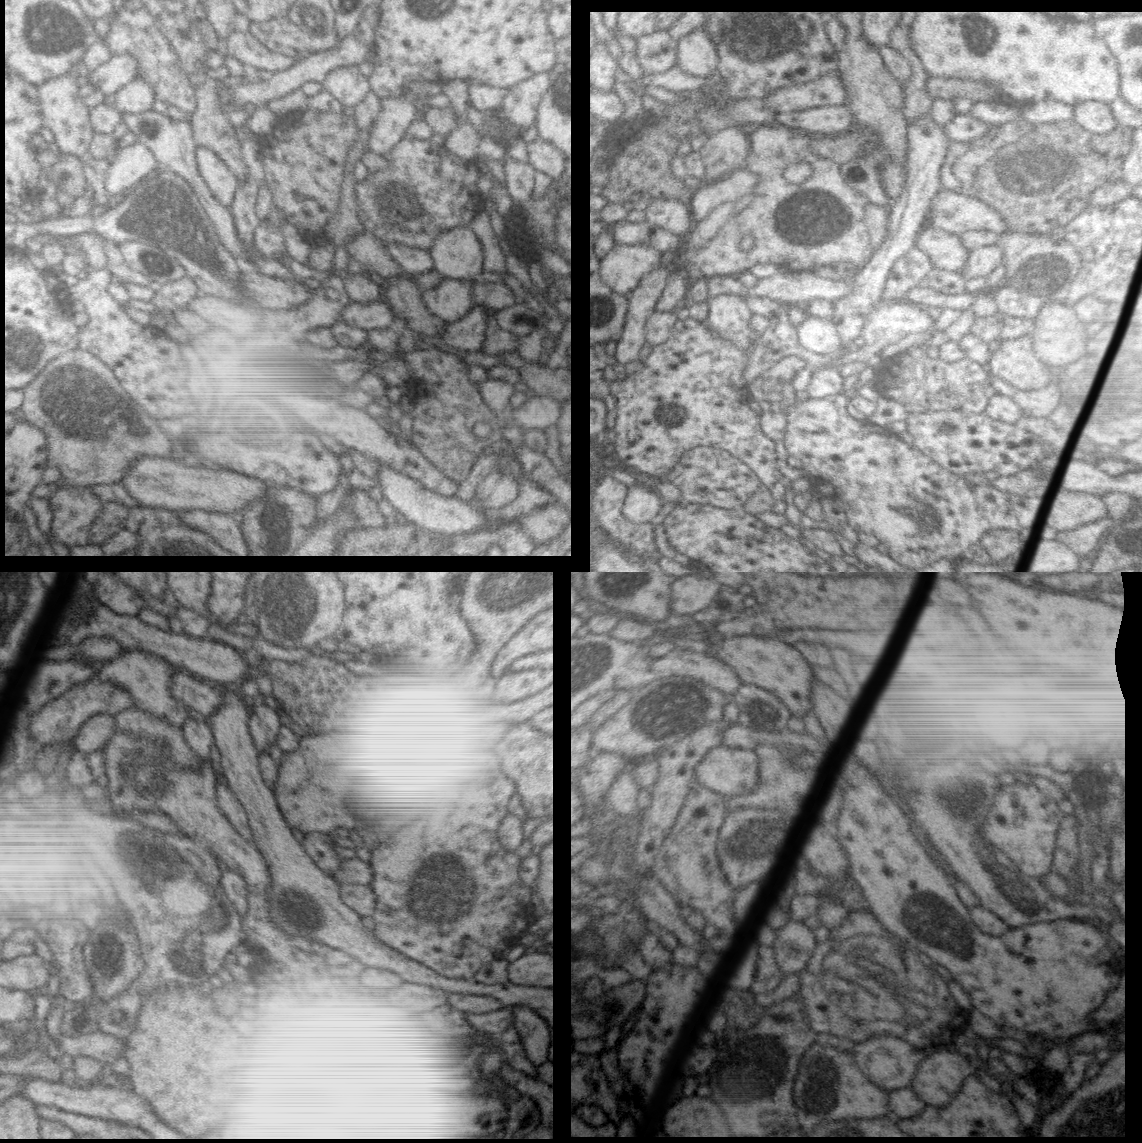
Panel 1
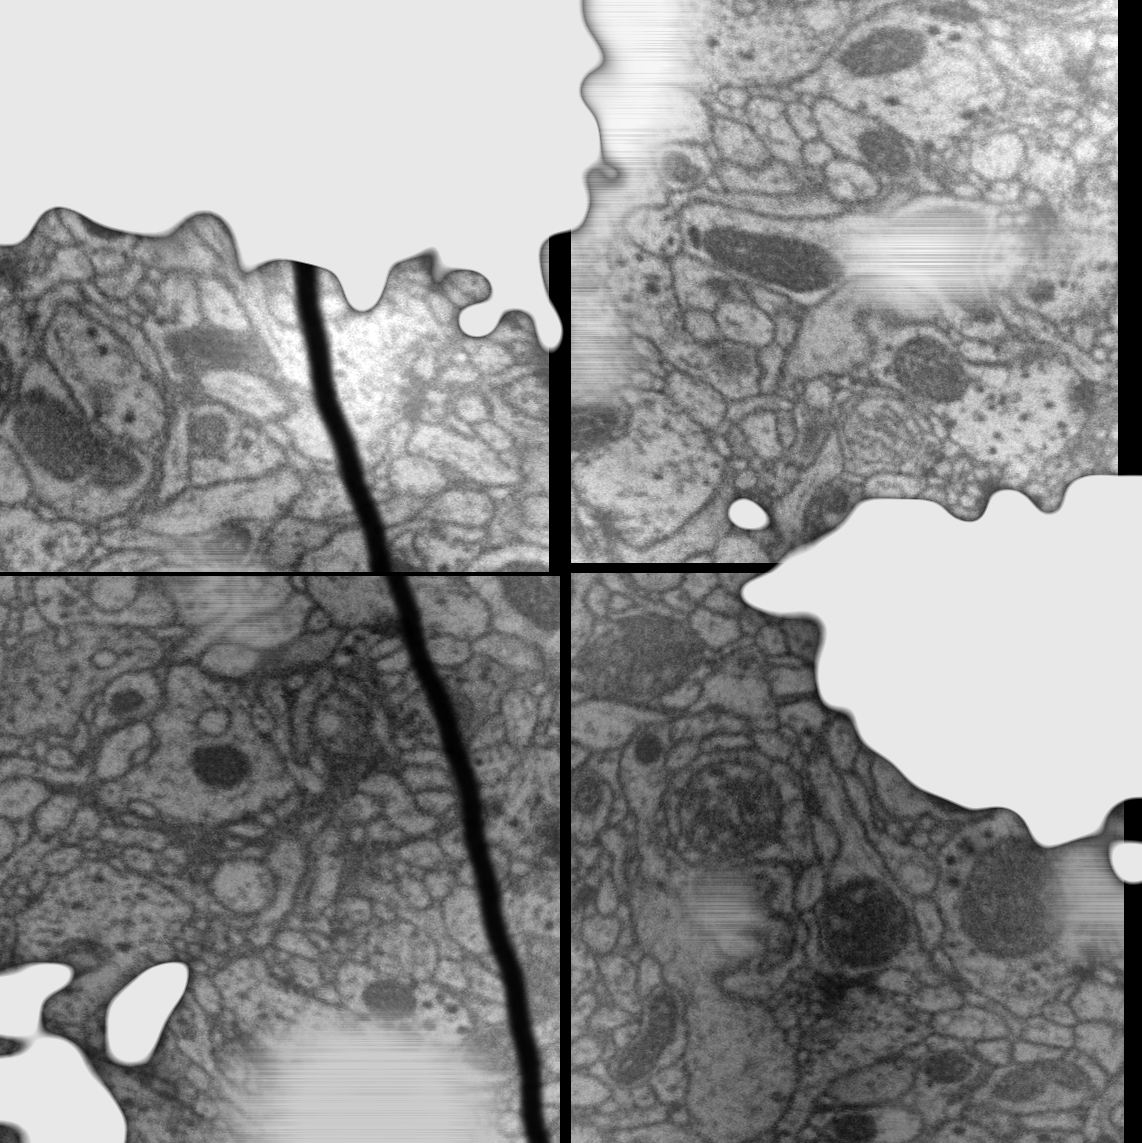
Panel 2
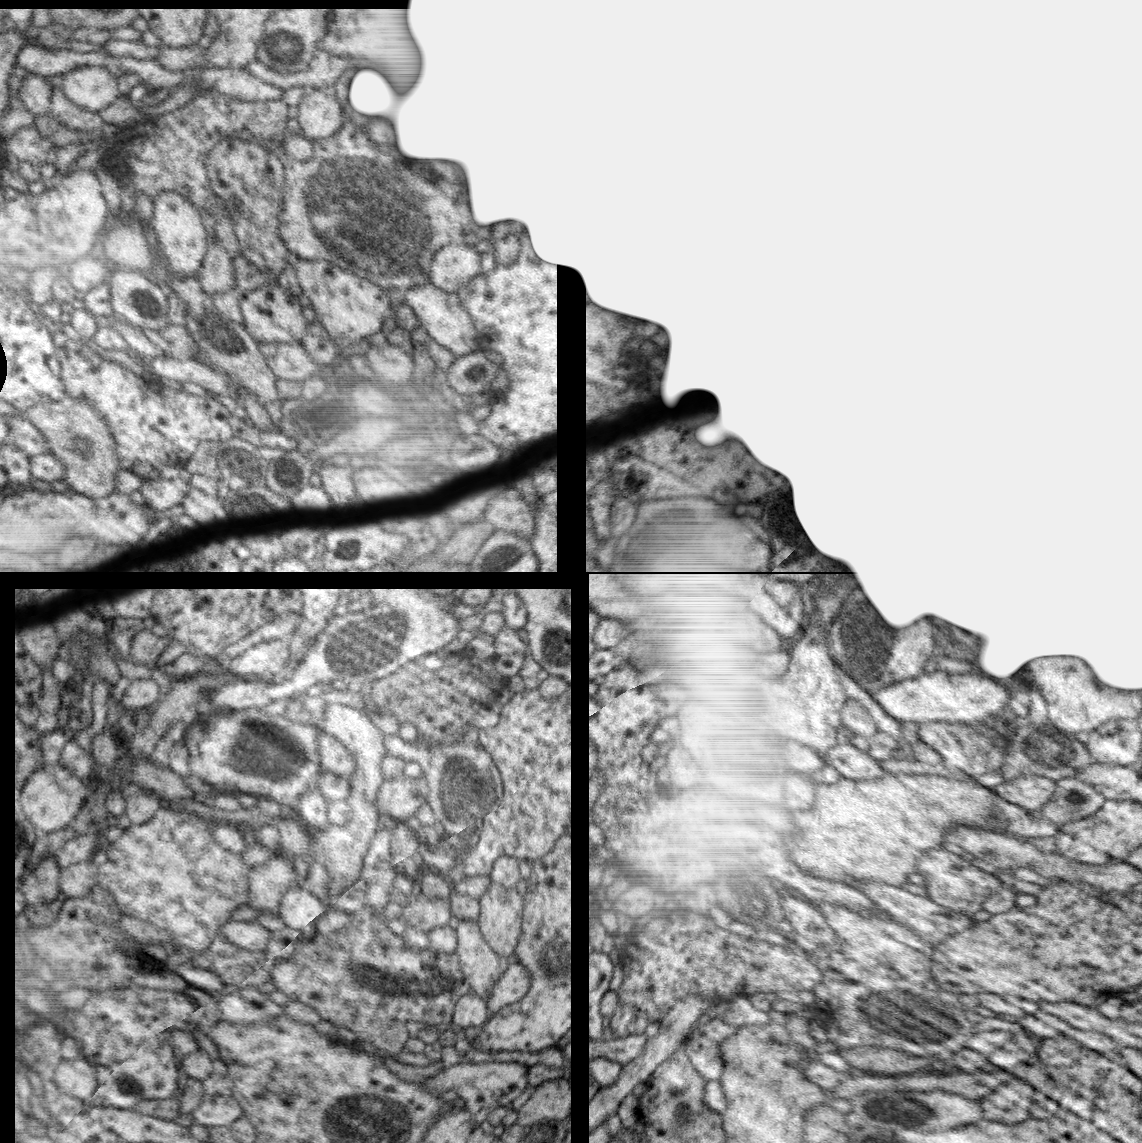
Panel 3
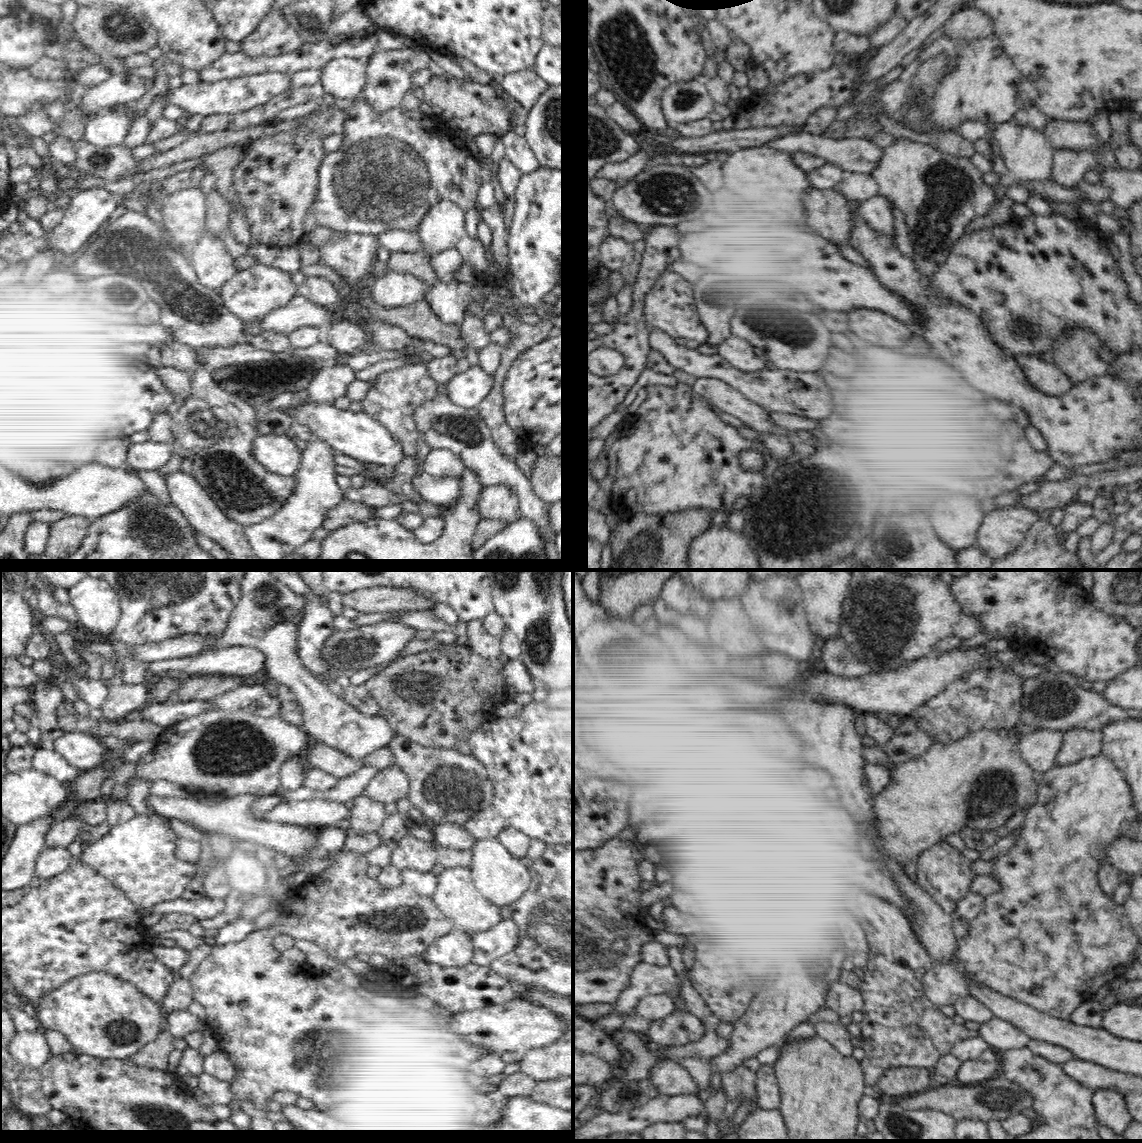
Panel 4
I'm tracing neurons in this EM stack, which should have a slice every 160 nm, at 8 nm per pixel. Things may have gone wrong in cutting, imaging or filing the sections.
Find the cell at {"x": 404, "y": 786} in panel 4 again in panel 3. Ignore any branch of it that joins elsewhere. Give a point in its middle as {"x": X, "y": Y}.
{"x": 398, "y": 799}

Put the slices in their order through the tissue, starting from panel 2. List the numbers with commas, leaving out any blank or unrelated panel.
2, 1, 4, 3

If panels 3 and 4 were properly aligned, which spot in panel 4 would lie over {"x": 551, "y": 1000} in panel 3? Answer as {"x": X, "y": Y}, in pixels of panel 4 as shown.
{"x": 566, "y": 966}

